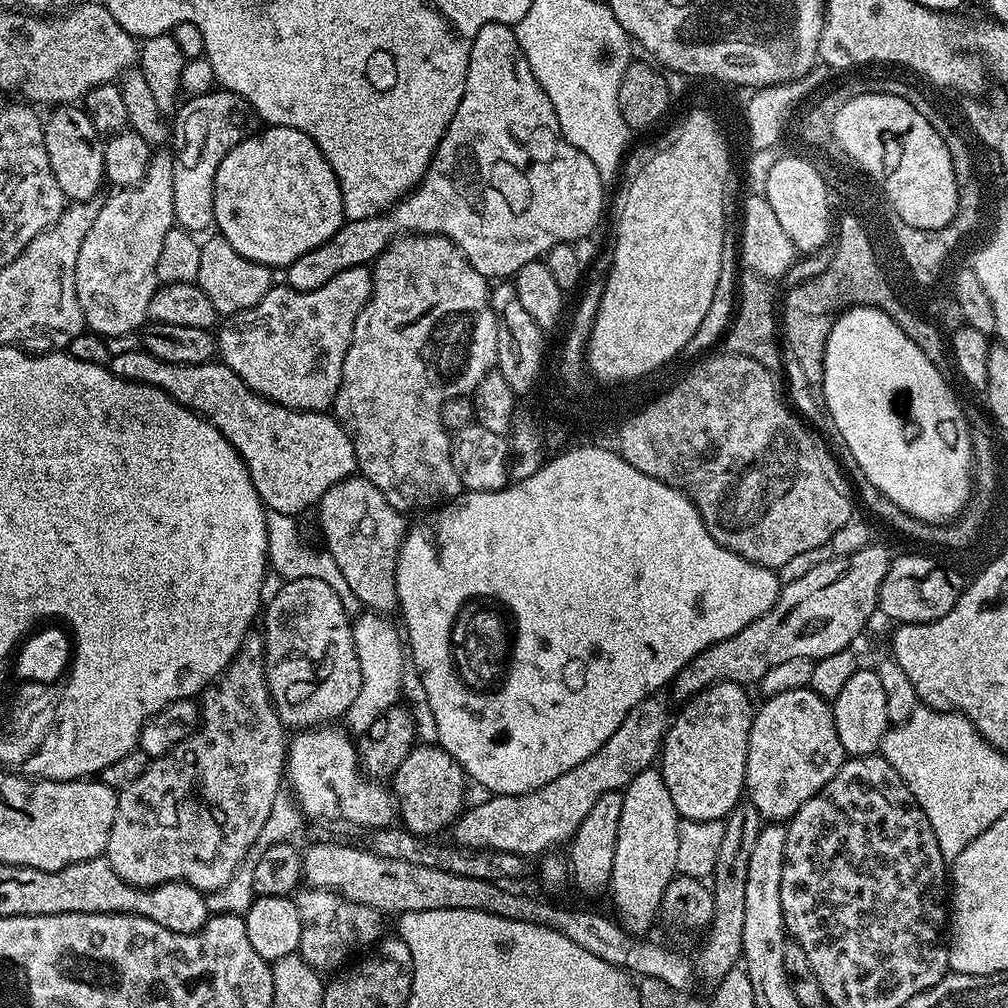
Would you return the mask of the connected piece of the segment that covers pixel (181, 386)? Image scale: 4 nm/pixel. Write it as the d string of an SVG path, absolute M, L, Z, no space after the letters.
M140 348L130 353L118 354L111 357L110 367L114 375L123 380L137 380L139 384L149 384L162 389L166 394L173 396L182 406L192 412L198 412L205 420L209 420L219 432L238 450L250 478L254 482L254 490L260 495L260 501L265 509L278 510L279 513L299 517L308 507L315 505L338 482L353 475L358 465L352 440L346 430L336 421L335 415L328 412L300 412L296 408L287 408L281 404L273 404L265 396L260 396L234 374L222 362L206 364L175 364L162 362L162 358L154 358L154 354Z

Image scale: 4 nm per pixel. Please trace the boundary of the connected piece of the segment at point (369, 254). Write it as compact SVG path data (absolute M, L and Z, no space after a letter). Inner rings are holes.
M385 214L369 220L345 222L331 238L322 242L322 246L302 254L302 258L298 258L294 263L288 265L287 287L299 292L318 290L318 286L326 286L326 282L330 282L330 278L334 278L334 274L342 274L342 270L371 265L394 239L390 217L391 215Z

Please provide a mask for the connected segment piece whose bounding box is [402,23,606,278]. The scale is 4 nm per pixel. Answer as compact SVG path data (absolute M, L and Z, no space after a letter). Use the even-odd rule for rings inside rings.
M495 23L482 26L482 30L478 30L478 34L474 37L462 102L458 102L458 110L454 110L454 118L442 142L438 142L438 150L433 154L430 166L424 172L424 177L408 193L403 201L402 209L404 208L404 220L412 227L409 229L413 233L444 236L452 240L458 246L458 250L462 250L470 266L478 270L478 274L482 274L485 278L493 278L492 276L512 278L515 277L518 270L522 270L522 266L526 266L526 262L534 262L547 257L549 250L554 246L572 244L578 238L593 235L597 231L595 228L600 224L600 211L604 208L604 188L606 188L606 182L598 174L594 162L590 162L590 158L586 158L582 150L566 142L558 126L558 114L554 114L554 106L550 106L550 98L546 98L546 90L542 90L538 78L534 78L534 70L530 70L530 62L526 62L526 54L522 54L522 46L518 46L515 27L510 24Z

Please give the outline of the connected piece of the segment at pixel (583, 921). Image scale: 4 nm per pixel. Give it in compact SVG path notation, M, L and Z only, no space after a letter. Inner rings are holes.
M316 844L309 852L305 851L302 856L302 876L313 888L337 892L346 900L377 908L382 914L418 910L478 910L518 922L553 928L560 934L566 934L570 942L575 942L590 954L610 962L615 968L623 968L625 972L637 977L662 978L662 982L666 982L666 986L670 986L678 994L684 994L692 980L694 981L694 964L691 959L687 960L676 952L670 952L652 940L644 940L648 938L639 938L624 931L615 919L612 921L606 916L586 912L582 908L558 908L542 900L535 900L532 896L511 892L506 888L508 886L501 886L494 880L460 877L431 866L395 861L394 858L380 857L371 850L363 852L360 848L351 848L348 844Z

